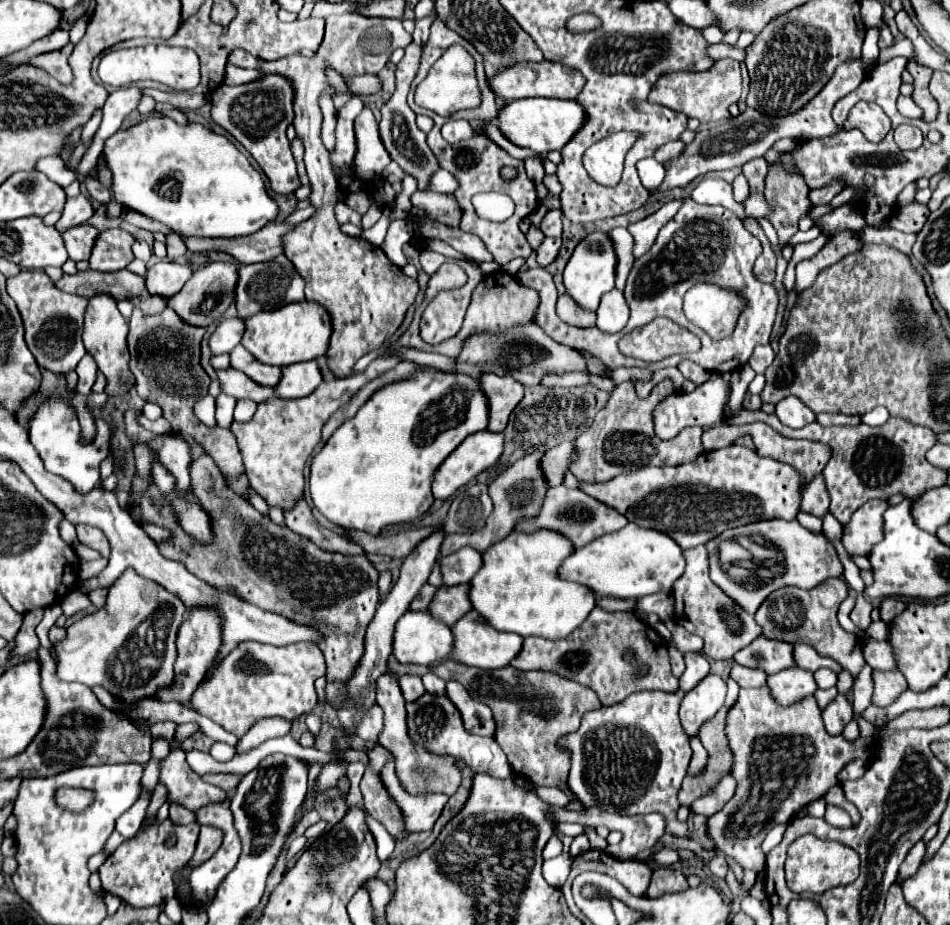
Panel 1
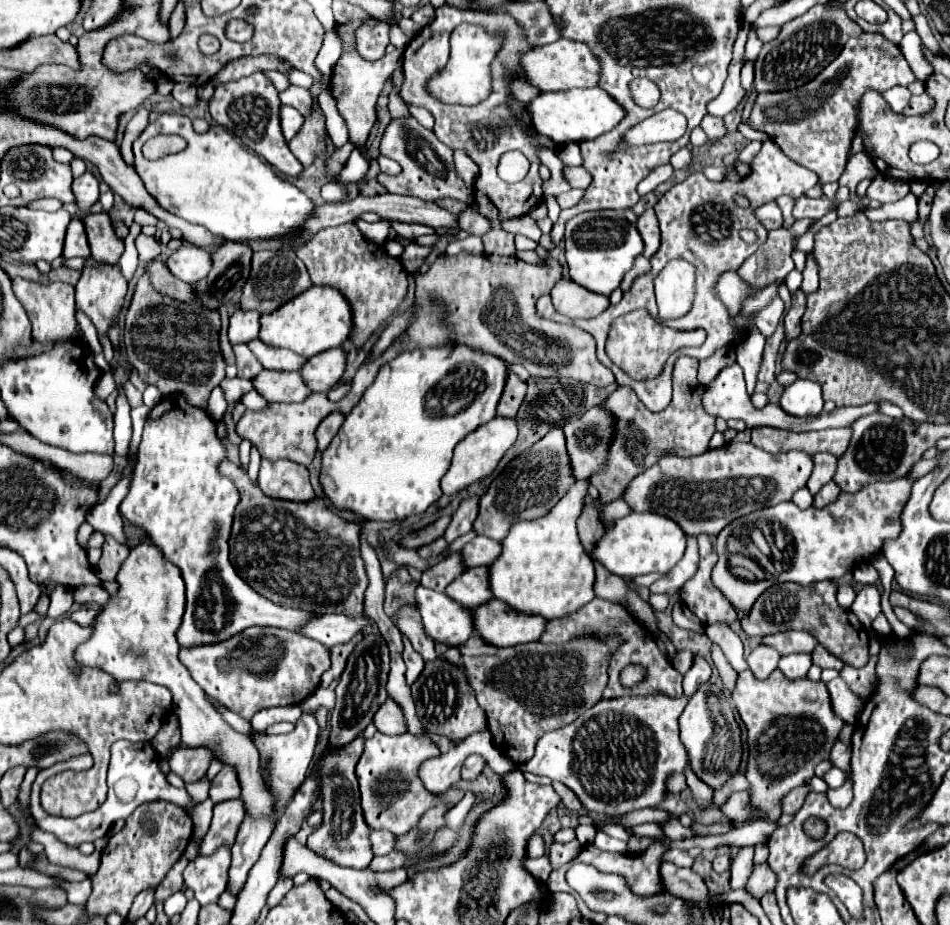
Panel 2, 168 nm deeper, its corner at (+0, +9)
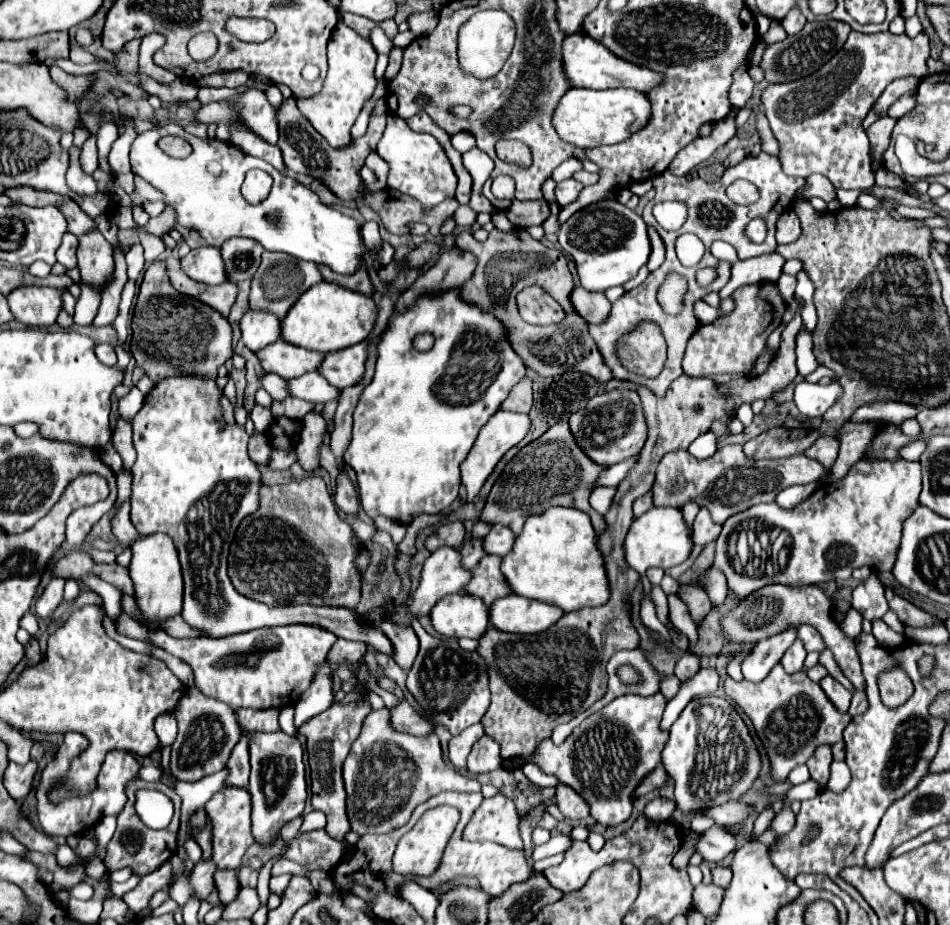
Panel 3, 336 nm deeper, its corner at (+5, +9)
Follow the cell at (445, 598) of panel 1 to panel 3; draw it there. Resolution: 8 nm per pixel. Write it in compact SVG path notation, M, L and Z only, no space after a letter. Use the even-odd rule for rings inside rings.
M484 556L474 568L472 578L462 588L462 592L482 598L484 604L492 604L494 600L510 594L508 586L504 586L504 578L500 578L500 558Z

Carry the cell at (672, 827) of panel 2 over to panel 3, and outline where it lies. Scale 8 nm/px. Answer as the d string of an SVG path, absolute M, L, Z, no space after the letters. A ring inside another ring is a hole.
M712 826L706 832L698 834L696 852L700 852L702 858L708 862L720 864L728 854L734 852L734 848L736 848L734 836L720 826Z

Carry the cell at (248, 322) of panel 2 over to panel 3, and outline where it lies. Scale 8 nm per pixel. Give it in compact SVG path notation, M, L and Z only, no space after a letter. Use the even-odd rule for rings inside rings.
M248 310L238 322L242 332L242 342L250 350L258 350L268 342L276 342L280 338L280 318L268 312Z

